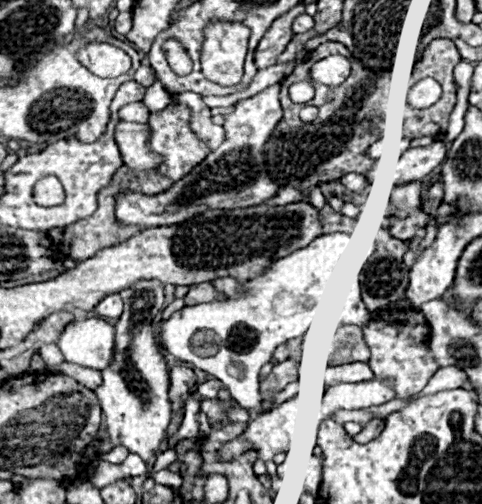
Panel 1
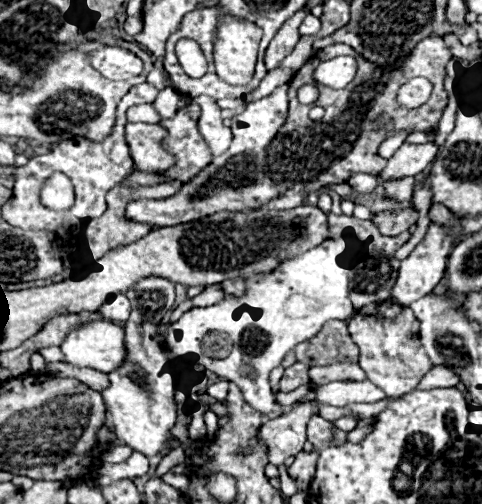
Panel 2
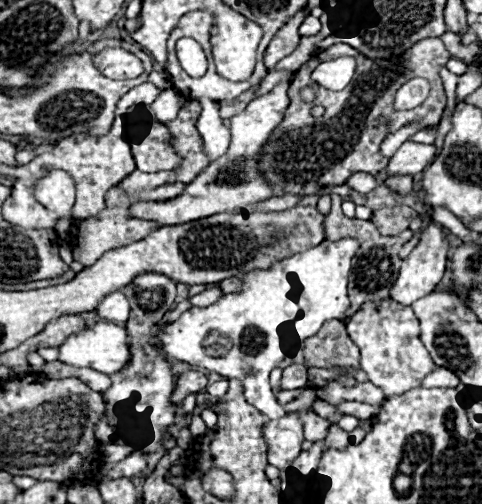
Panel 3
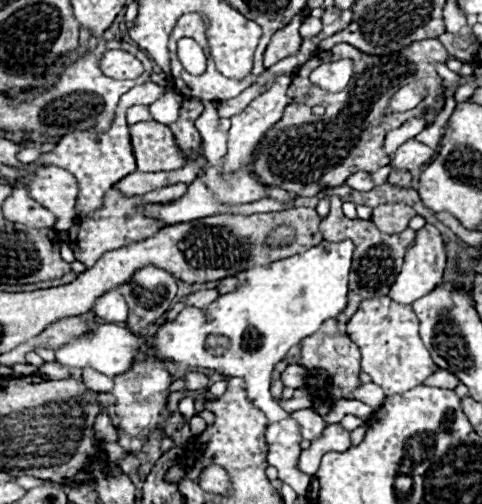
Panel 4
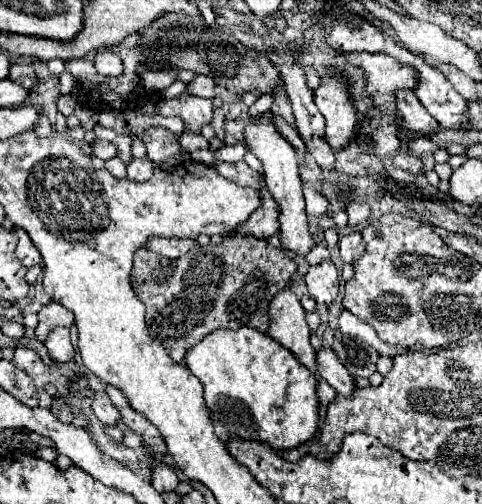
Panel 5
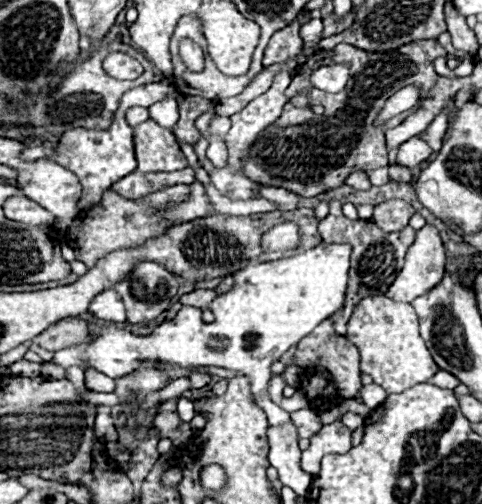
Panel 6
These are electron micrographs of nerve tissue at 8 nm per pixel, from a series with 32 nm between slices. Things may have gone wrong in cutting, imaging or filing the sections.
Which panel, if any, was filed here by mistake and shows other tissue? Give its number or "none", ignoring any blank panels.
5

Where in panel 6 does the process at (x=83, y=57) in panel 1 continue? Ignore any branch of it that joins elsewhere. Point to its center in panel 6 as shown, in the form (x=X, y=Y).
(x=121, y=66)

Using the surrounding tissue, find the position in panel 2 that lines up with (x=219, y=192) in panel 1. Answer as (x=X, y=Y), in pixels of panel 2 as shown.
(x=226, y=193)

